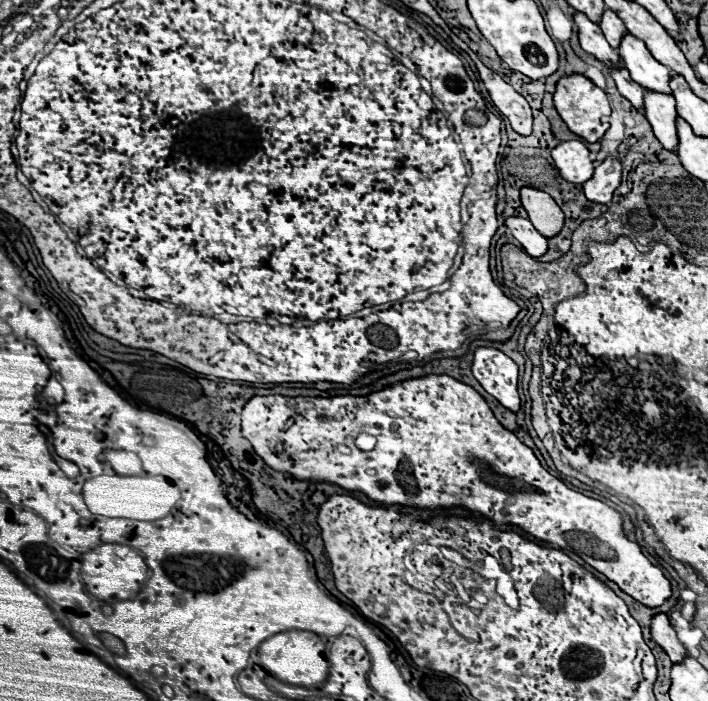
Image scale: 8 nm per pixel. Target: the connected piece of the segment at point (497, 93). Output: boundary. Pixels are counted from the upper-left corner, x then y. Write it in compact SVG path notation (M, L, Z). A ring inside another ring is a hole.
M472 54L470 58L474 60L474 64L480 72L480 78L482 78L494 106L500 110L500 114L504 114L510 120L512 128L518 134L522 134L522 136L530 134L532 132L532 110L528 106L526 98L522 94L518 94L506 80L502 80L500 74L486 68L476 54Z

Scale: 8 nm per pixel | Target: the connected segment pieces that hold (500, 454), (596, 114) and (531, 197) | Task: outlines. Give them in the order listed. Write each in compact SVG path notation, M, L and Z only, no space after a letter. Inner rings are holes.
M448 374L410 378L368 396L252 396L242 410L242 434L270 468L288 472L298 480L320 480L336 484L348 492L362 492L380 506L396 504L422 510L464 506L496 526L518 526L536 540L548 542L568 554L578 554L608 580L616 582L626 594L650 608L658 608L672 594L670 582L662 570L642 554L642 548L636 542L630 542L622 534L622 516L614 508L568 488L562 480L556 480L556 476L542 468L532 448L520 442L514 432L506 430L494 418L486 400L470 384ZM358 434L376 436L376 448L364 452L354 446ZM444 486L454 486L458 494L444 492Z
M570 74L570 76L562 76L558 80L556 92L554 92L554 106L560 114L560 118L570 128L570 132L574 132L576 136L580 136L586 142L600 140L604 136L604 132L608 130L608 126L610 126L610 120L608 120L610 118L608 94L582 74Z
M524 186L520 190L520 200L522 200L524 210L528 212L530 222L542 236L550 238L562 230L564 212L560 210L560 206L554 202L550 194L532 186Z

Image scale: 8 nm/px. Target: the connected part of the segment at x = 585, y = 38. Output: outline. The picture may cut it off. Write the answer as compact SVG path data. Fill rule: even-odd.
M574 12L574 22L578 26L578 38L580 38L580 46L588 52L594 54L598 60L602 60L606 66L612 64L620 64L618 52L612 50L612 46L604 40L604 34L600 30L598 24L592 24L592 20L588 20L586 16L580 16L580 12Z

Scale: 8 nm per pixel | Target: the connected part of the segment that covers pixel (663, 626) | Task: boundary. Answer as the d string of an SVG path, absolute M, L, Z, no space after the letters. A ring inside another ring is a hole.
M658 612L652 616L650 620L650 632L652 632L652 640L670 656L670 658L684 658L688 654L688 650L682 646L682 642L676 638L676 632L672 630L668 616L664 612Z

